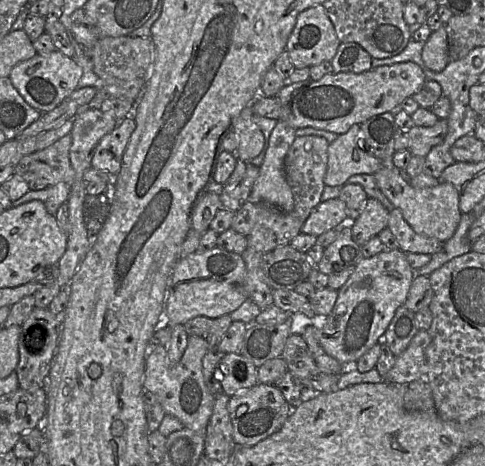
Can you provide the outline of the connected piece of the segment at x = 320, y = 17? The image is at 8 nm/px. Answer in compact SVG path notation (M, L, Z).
M322 4L312 6L297 16L286 45L286 51L296 69L330 62L340 41Z

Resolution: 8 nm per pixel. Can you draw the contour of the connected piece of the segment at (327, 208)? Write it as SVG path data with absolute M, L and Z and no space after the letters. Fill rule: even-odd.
M340 198L320 202L302 226L304 234L319 236L337 228L347 218L347 208Z

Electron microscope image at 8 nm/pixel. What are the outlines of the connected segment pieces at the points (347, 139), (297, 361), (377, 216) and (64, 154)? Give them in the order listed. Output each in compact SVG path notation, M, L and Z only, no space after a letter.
M354 124L346 133L329 143L325 185L342 187L353 175L374 175L383 167L383 161L358 147L360 135L360 124Z
M291 333L286 340L282 358L288 371L295 375L308 393L338 390L339 375L322 372L316 365L308 344L299 333Z
M368 198L361 215L354 221L351 229L353 240L362 247L372 237L388 227L389 211L377 199Z
M70 134L51 146L24 156L14 167L14 175L23 179L30 190L42 190L58 183L72 185L75 171L69 152L72 144Z

